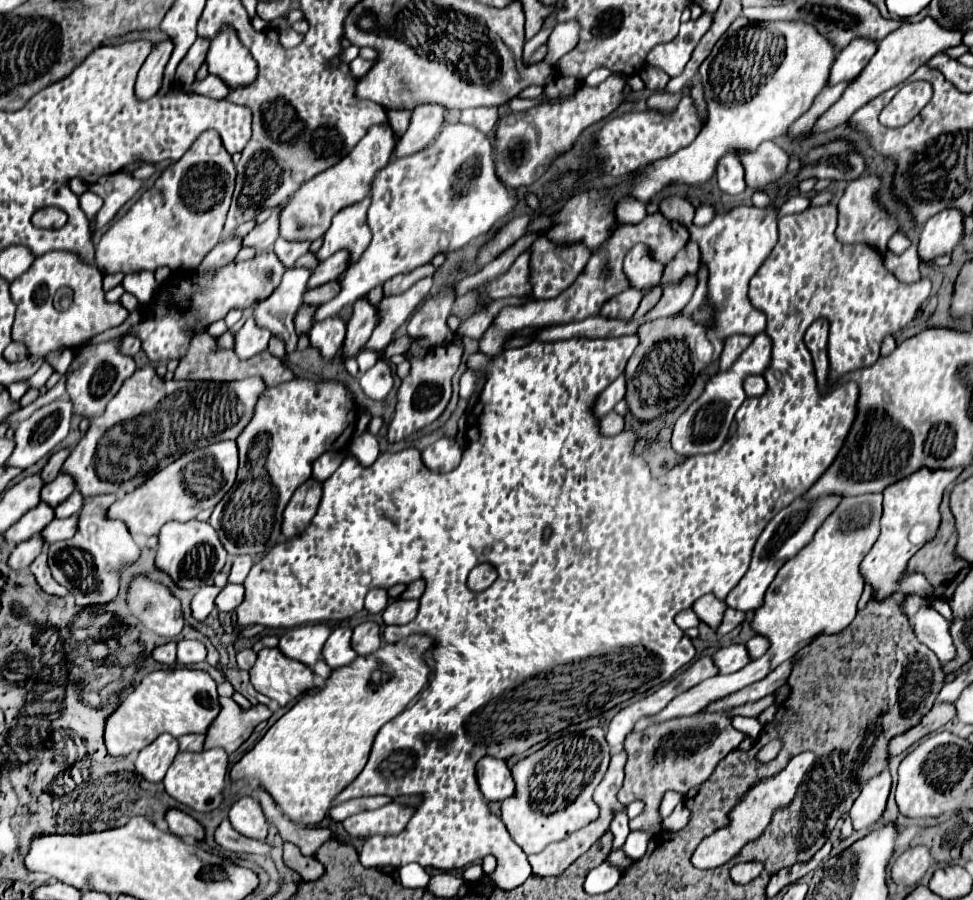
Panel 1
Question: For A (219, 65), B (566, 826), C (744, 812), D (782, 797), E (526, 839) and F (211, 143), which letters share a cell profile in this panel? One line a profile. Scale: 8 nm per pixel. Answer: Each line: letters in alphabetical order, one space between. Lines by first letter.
A
B E
C D
F

